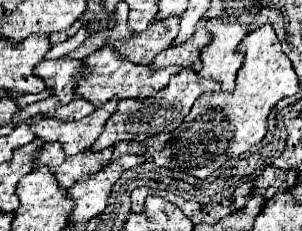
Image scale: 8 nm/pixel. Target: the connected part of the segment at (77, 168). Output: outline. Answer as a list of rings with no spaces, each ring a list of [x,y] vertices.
[[[57,142],[47,144],[47,146],[43,144],[39,148],[39,158],[37,158],[33,170],[47,166],[55,174],[59,186],[71,188],[75,182],[83,180],[85,176],[99,172],[111,160],[111,154],[113,154],[113,148],[99,150],[99,152],[87,150],[77,156],[67,156],[67,154],[63,154],[63,148]]]

